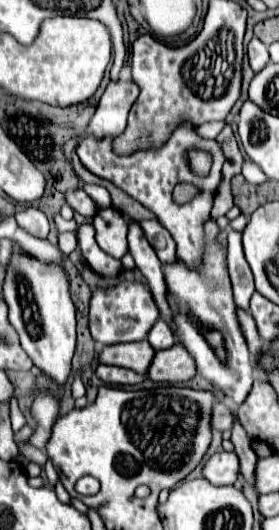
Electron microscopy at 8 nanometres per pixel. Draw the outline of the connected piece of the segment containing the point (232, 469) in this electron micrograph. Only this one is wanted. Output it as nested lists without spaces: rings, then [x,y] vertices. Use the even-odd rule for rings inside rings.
[[[234,452],[212,454],[202,466],[202,476],[214,486],[234,484],[238,476],[238,458]]]

